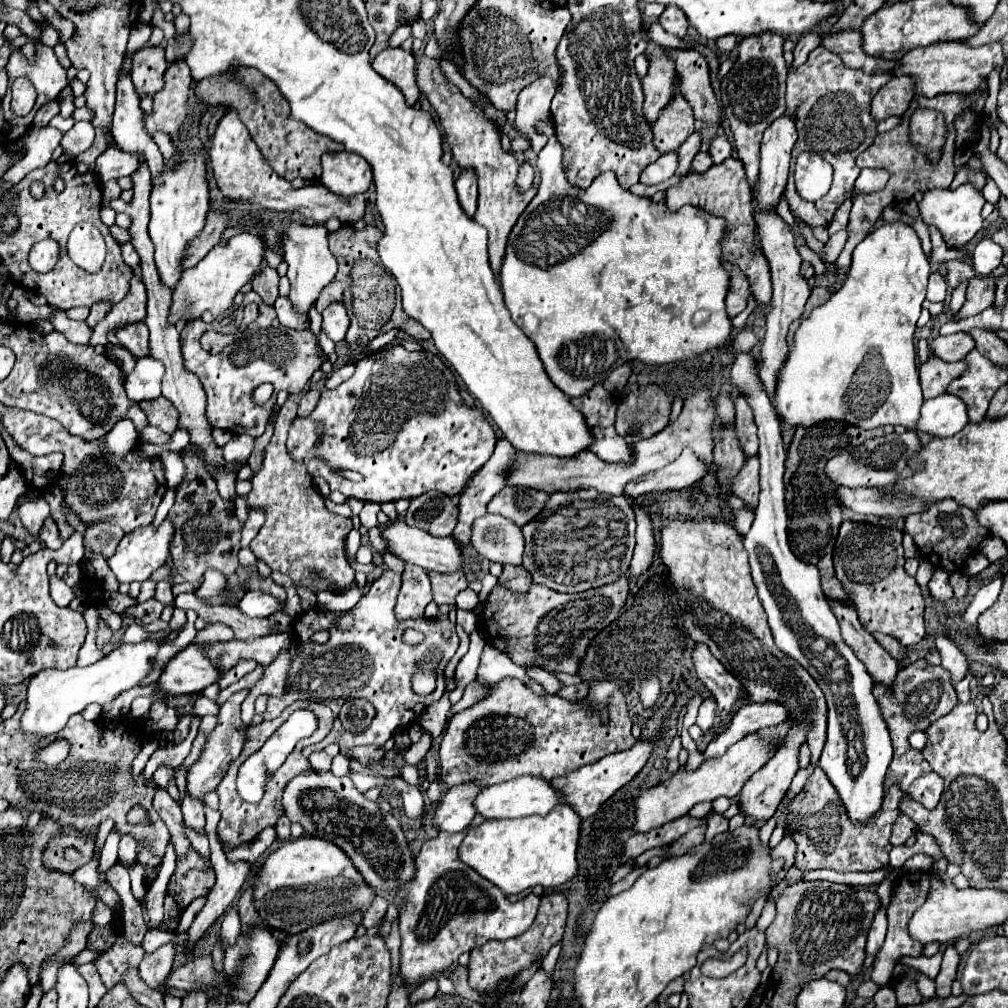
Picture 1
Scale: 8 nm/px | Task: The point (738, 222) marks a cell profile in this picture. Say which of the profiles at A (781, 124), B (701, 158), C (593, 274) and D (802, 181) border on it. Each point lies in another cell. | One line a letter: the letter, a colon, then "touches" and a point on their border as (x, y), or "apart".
A: touches (754, 199)
B: touches (701, 171)
C: touches (710, 215)
D: apart

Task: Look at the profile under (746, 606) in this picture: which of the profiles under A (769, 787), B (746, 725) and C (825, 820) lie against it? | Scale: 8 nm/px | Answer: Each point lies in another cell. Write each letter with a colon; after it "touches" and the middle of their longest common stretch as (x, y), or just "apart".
A: touches (785, 792)
B: touches (777, 702)
C: touches (796, 795)

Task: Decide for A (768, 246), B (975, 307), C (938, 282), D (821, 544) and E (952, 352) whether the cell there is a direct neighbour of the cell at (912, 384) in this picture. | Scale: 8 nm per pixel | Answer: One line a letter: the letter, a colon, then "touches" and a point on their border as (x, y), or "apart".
A: touches (777, 375)
B: apart
C: touches (926, 286)
D: touches (846, 423)
E: apart

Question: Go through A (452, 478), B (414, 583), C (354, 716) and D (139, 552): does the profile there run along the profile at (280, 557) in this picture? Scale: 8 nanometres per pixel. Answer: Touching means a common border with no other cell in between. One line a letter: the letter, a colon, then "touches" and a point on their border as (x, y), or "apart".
A: touches (289, 453)
B: apart
C: apart
D: apart

